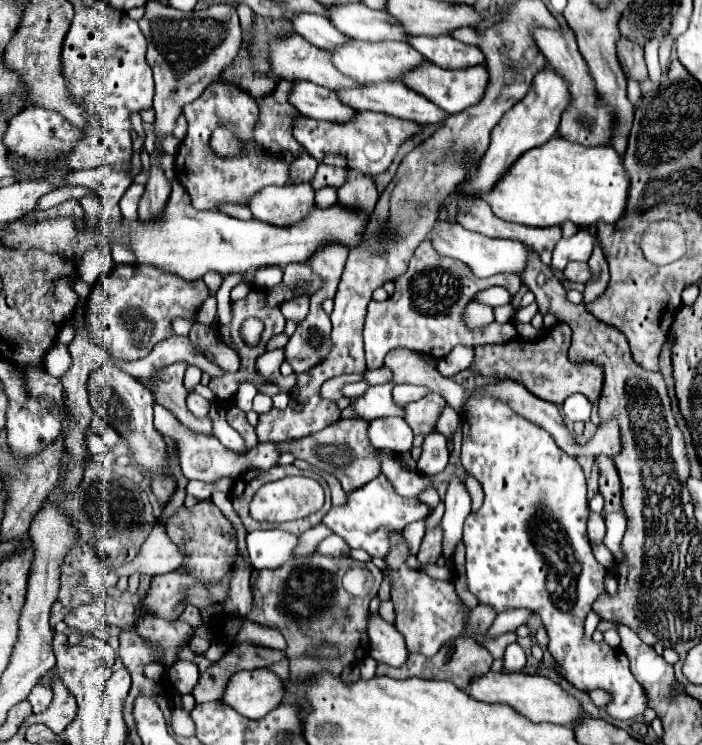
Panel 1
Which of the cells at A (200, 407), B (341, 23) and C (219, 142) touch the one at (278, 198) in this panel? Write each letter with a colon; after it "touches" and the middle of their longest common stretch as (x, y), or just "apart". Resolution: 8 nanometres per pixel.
A: apart
B: apart
C: apart

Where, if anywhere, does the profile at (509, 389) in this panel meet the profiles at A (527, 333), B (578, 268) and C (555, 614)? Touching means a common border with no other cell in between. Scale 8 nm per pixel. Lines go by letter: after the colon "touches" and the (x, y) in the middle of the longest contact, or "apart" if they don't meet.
A: apart
B: apart
C: touches (530, 421)

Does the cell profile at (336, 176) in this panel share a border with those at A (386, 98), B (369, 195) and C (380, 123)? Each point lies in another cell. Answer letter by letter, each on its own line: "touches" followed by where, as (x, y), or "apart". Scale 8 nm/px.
A: apart
B: touches (344, 179)
C: touches (332, 165)

